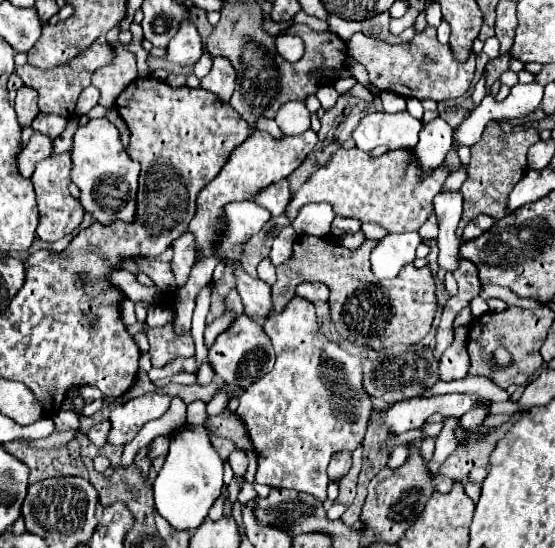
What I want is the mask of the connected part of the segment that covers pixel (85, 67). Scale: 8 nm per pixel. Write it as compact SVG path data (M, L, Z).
M96 40L88 50L80 52L76 58L72 58L72 62L66 62L64 66L56 66L52 70L42 70L42 68L32 68L30 64L24 64L24 66L18 66L16 72L24 80L24 86L30 86L30 88L34 88L38 92L38 108L40 108L40 112L70 118L76 112L76 100L78 100L80 92L86 86L90 86L92 74L98 68L112 62L114 56L116 56L116 50L110 44L100 44Z

